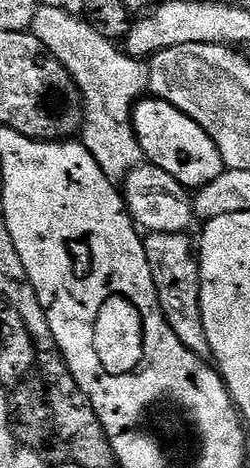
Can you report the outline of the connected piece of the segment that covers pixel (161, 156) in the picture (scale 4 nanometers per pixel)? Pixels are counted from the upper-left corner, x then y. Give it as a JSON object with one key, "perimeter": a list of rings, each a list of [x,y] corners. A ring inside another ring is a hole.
{"perimeter":[[[103,37],[100,40],[100,48],[90,48],[90,44],[80,46],[80,48],[76,48],[74,44],[66,44],[66,50],[62,50],[62,52],[76,52],[80,56],[80,60],[86,62],[86,68],[94,76],[98,76],[98,82],[86,84],[86,92],[82,95],[82,100],[86,104],[86,128],[98,133],[102,141],[104,165],[115,170],[120,163],[123,163],[129,169],[135,167],[141,161],[140,156],[143,152],[146,155],[144,157],[145,163],[153,164],[154,167],[164,170],[164,174],[172,174],[172,178],[176,178],[176,182],[180,182],[183,188],[187,190],[197,190],[204,187],[208,182],[212,182],[212,178],[216,178],[224,170],[220,150],[214,145],[210,135],[192,118],[188,118],[180,110],[176,110],[176,106],[157,98],[140,101],[134,108],[133,130],[130,122],[130,100],[134,94],[132,88],[137,86],[141,72],[143,75],[144,68],[143,65],[141,68],[138,65],[141,63],[138,63],[132,56],[125,53],[123,49],[120,49],[120,51],[117,48],[118,46],[113,41]],[[100,58],[102,58],[102,72],[94,72],[94,64]]]}

